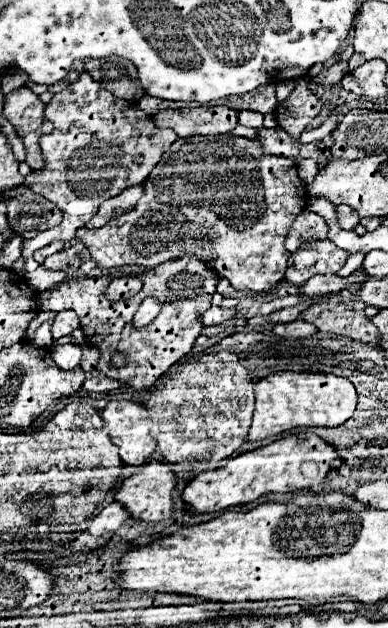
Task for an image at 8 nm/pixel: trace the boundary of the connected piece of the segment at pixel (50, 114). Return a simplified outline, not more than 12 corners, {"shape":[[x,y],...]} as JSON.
{"shape":[[87,72],[53,94],[47,166],[25,186],[63,208],[23,258],[73,240],[177,140]]}

